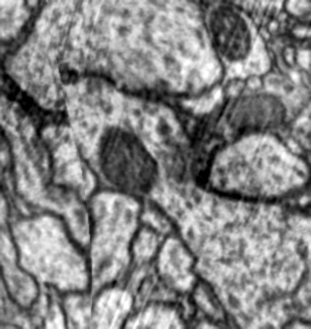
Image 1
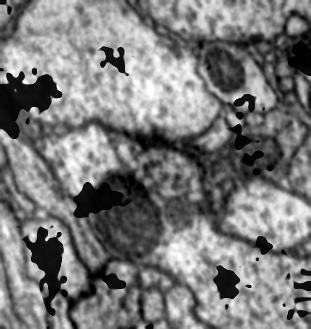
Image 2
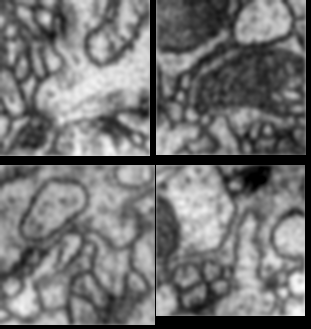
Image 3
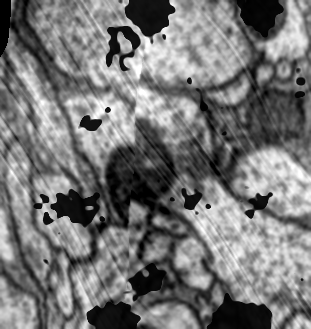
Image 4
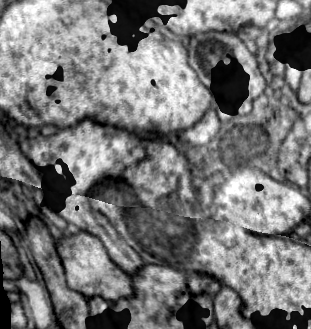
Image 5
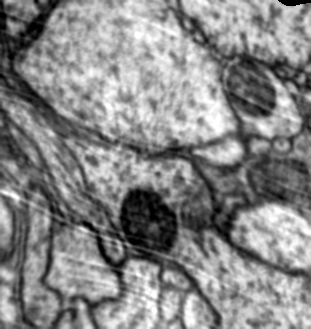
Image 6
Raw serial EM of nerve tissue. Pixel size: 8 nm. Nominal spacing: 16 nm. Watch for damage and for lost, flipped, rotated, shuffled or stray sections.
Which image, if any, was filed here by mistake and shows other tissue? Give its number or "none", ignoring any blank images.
3

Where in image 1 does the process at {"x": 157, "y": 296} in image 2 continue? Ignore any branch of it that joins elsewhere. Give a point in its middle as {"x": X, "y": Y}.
{"x": 145, "y": 246}

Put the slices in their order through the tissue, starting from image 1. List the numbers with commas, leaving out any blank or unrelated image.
1, 6, 4, 5, 2

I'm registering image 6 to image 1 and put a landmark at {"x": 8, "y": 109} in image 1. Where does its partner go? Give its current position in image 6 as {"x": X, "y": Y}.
{"x": 20, "y": 107}

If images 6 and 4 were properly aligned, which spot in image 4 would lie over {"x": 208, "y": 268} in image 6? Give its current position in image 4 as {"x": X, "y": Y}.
{"x": 209, "y": 215}

